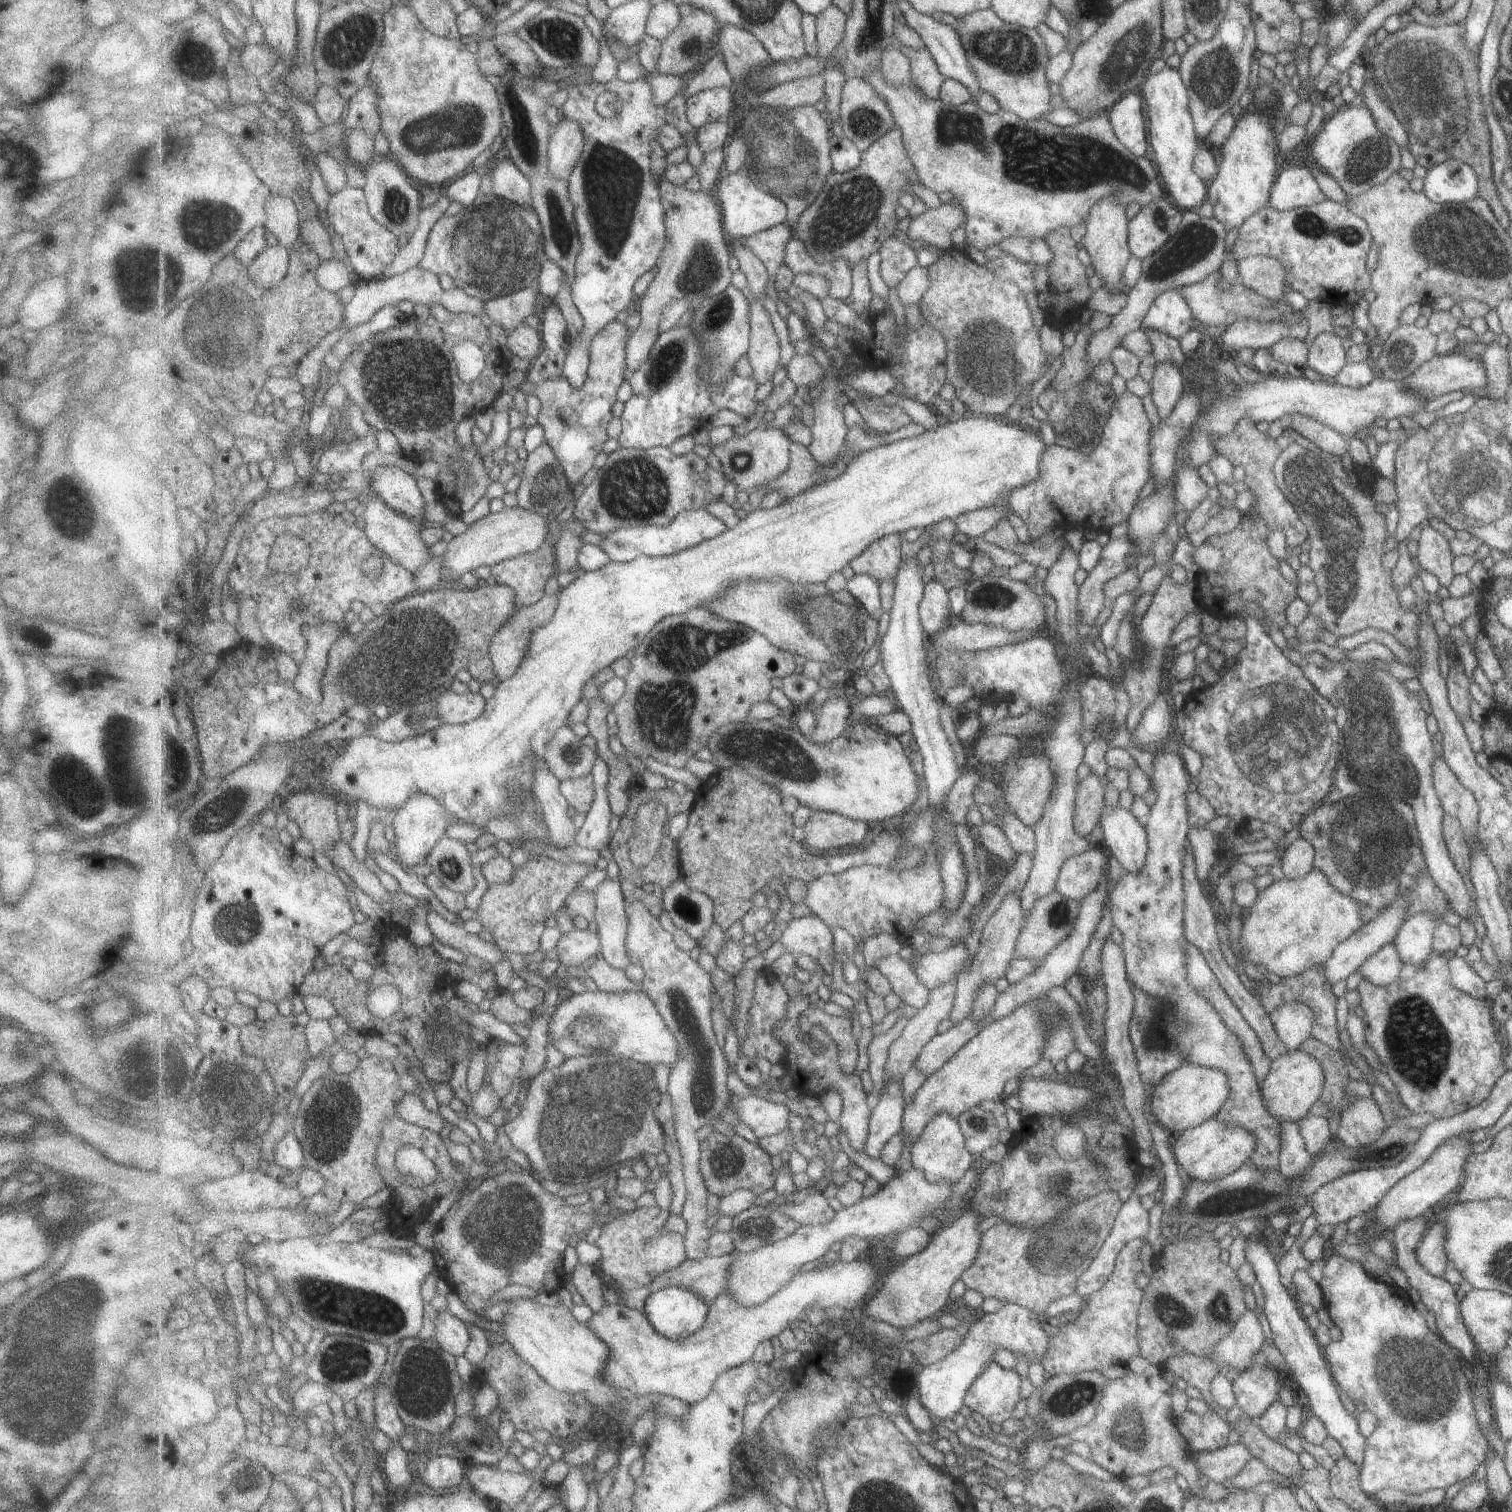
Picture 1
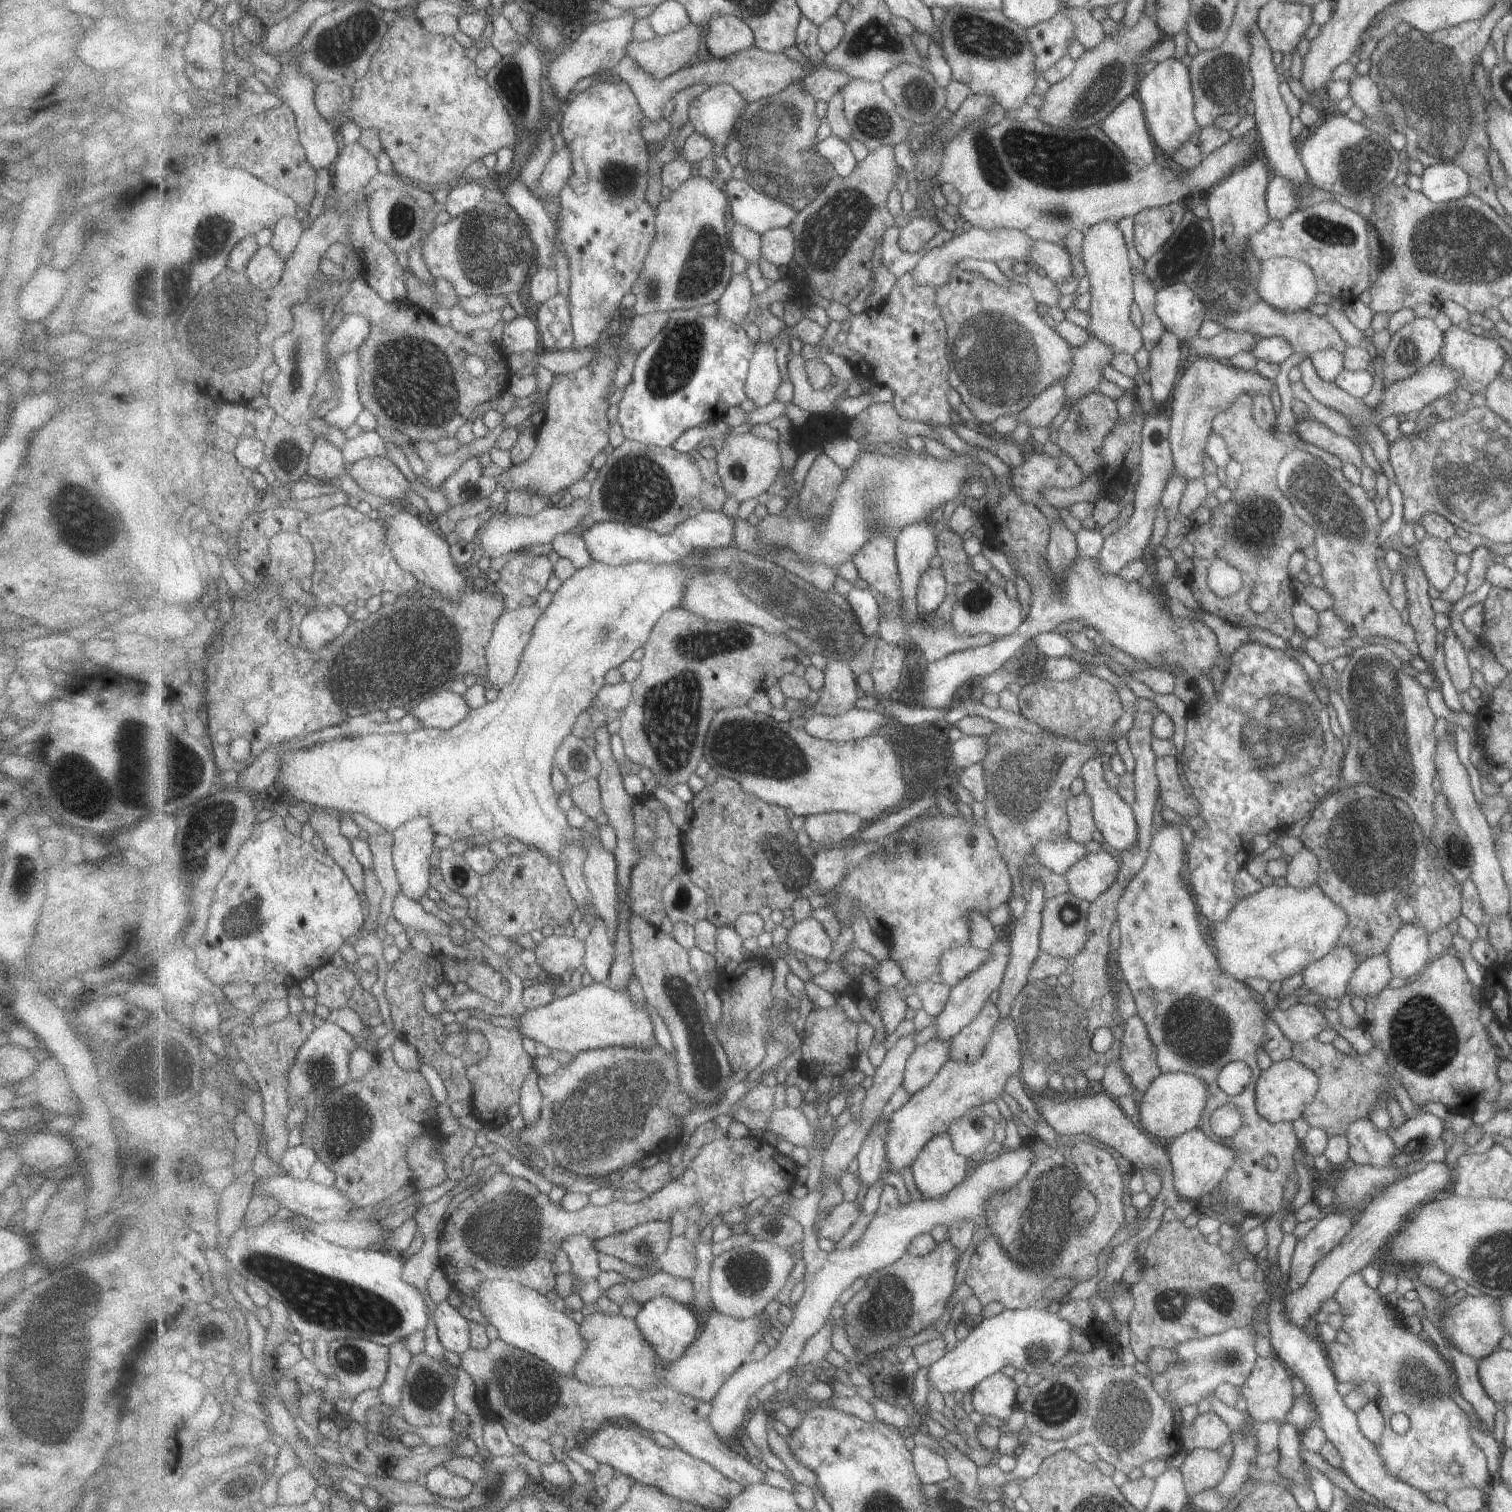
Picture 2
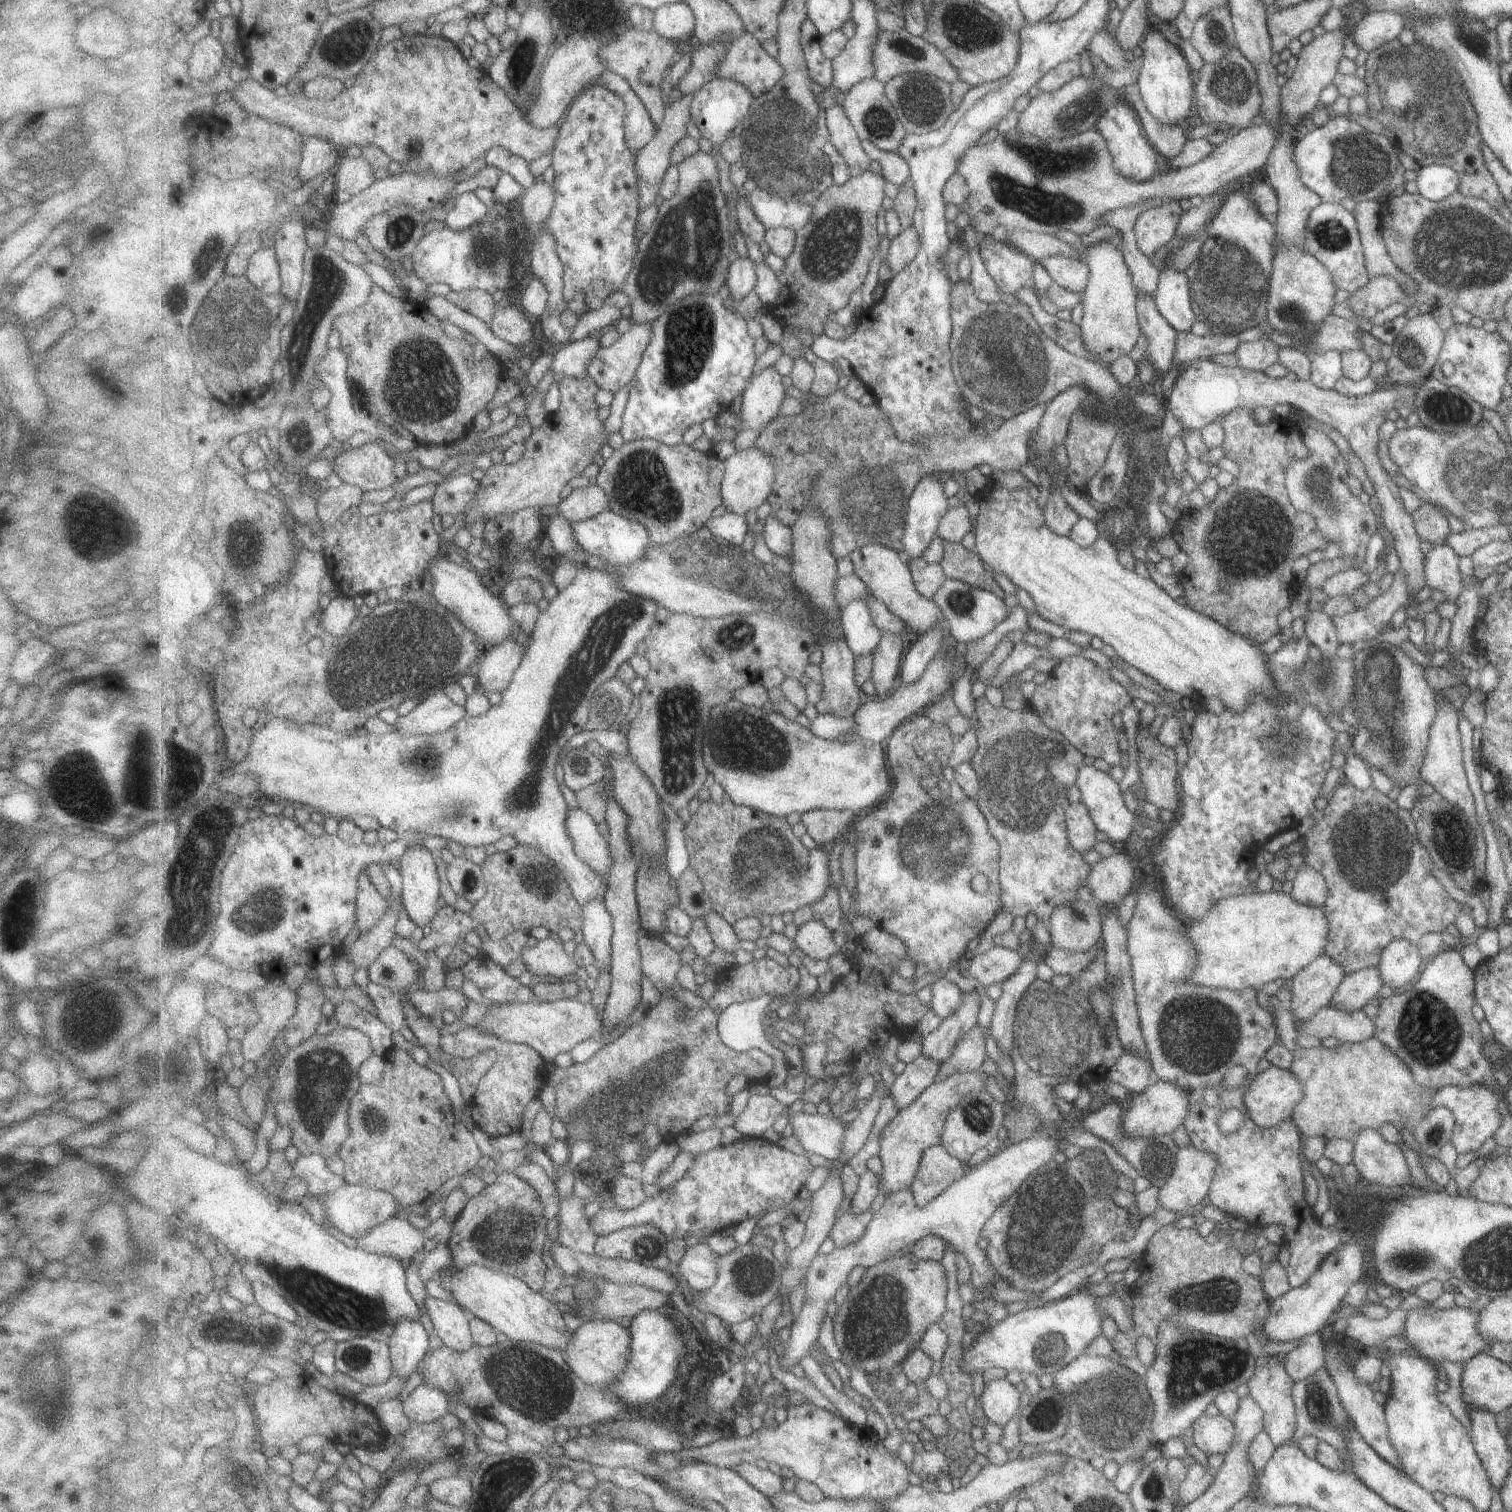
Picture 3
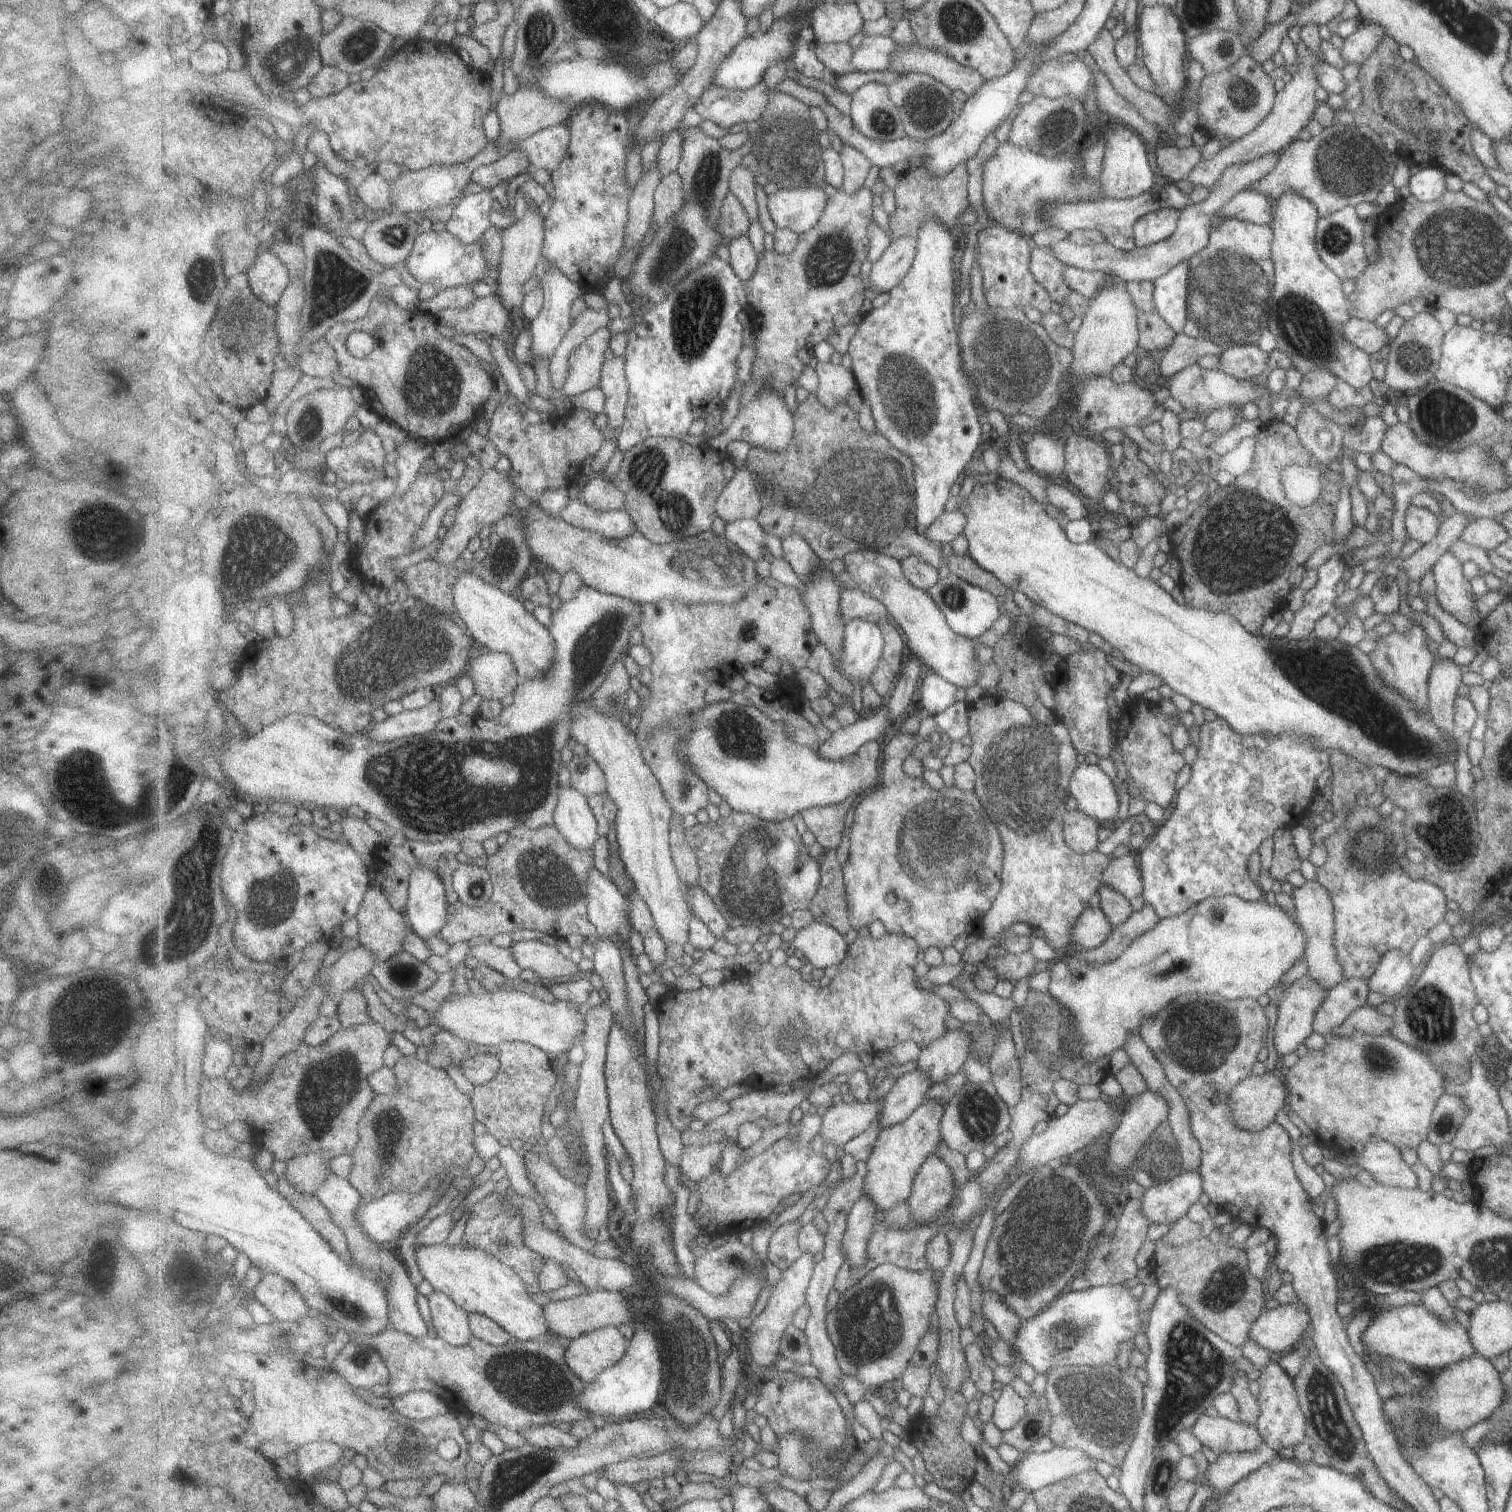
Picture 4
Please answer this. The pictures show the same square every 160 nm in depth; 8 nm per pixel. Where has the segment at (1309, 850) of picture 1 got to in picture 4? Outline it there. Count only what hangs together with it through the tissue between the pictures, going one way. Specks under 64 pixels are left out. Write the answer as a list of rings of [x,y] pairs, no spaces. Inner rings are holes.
[[[1315,880],[1305,881],[1292,892],[1290,898],[1294,904],[1295,918],[1305,937],[1302,958],[1305,958],[1307,964],[1306,975],[1327,992],[1331,987],[1345,980],[1341,965],[1336,961],[1332,943],[1334,933],[1332,902],[1326,890]]]

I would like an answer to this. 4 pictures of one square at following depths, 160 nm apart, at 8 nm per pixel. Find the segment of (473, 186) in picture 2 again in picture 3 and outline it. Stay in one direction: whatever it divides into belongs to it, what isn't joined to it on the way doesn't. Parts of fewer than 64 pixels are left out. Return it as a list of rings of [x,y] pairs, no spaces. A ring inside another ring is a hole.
[[[473,192],[458,195],[450,212],[446,215],[446,226],[454,231],[466,231],[489,218],[489,208]]]

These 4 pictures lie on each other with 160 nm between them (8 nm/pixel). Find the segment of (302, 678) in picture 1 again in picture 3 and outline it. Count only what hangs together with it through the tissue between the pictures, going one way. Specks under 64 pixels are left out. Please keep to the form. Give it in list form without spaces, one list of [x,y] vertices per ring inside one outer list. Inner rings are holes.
[[[340,594],[322,610],[322,625],[331,634],[341,637],[352,627],[357,617],[359,609],[355,606],[353,597]]]

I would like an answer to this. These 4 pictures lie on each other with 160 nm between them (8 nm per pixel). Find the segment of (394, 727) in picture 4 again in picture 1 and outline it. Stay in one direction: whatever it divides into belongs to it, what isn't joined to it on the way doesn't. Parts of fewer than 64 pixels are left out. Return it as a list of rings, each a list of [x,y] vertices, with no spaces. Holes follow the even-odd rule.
[[[442,690],[434,696],[436,714],[443,723],[458,725],[472,721],[486,712],[487,699],[482,694],[473,692],[456,693]]]

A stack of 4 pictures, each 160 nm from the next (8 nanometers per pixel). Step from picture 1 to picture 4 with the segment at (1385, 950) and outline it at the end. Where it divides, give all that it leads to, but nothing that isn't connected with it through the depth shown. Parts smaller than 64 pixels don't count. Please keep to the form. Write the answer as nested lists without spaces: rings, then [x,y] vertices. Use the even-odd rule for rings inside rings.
[[[1345,979],[1337,986],[1331,987],[1324,996],[1324,999],[1319,1004],[1315,1011],[1312,1020],[1312,1031],[1327,1037],[1332,1028],[1339,1026],[1341,1021],[1352,1011],[1366,1003],[1365,996],[1368,992],[1367,981],[1365,979]]]

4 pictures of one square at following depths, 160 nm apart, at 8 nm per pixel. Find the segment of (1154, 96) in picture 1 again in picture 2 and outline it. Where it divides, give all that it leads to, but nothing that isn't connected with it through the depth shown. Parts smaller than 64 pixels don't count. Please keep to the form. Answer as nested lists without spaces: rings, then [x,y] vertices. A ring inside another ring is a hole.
[[[1173,58],[1159,62],[1143,75],[1135,96],[1141,104],[1143,117],[1148,134],[1154,144],[1164,154],[1171,158],[1171,154],[1187,140],[1193,140],[1198,127],[1193,120],[1193,98],[1187,68]]]

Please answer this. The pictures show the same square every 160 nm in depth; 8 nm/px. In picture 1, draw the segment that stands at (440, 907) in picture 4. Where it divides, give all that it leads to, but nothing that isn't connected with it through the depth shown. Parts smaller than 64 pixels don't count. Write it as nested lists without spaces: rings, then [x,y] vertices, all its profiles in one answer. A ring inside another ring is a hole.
[[[417,794],[411,798],[401,810],[390,816],[390,823],[396,832],[394,840],[393,856],[396,856],[405,866],[419,866],[425,864],[433,848],[445,837],[445,832],[449,828],[449,810],[439,798],[433,798],[429,794]]]

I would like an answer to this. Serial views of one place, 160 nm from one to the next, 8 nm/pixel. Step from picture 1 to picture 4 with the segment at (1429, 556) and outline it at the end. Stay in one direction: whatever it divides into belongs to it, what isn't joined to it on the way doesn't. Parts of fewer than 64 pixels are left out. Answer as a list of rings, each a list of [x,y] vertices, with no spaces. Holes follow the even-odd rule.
[[[1447,550],[1430,568],[1434,578],[1434,599],[1447,614],[1476,630],[1482,616],[1475,614],[1474,600],[1476,596],[1470,589],[1469,581],[1462,575],[1461,563]]]

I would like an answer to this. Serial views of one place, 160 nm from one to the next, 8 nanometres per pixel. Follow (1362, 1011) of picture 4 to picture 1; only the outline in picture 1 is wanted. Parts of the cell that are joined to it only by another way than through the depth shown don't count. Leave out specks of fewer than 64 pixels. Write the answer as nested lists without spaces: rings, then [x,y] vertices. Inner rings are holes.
[[[1292,1001],[1271,1010],[1268,1018],[1277,1040],[1286,1051],[1296,1050],[1308,1037],[1313,1024],[1311,1010],[1301,1002]]]

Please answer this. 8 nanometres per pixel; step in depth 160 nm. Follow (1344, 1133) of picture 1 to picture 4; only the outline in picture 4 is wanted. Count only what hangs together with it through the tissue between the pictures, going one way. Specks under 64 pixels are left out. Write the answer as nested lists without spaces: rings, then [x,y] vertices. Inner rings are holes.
[[[1370,1140],[1355,1155],[1356,1164],[1371,1174],[1376,1183],[1390,1187],[1416,1188],[1416,1178],[1411,1167],[1401,1159],[1398,1148],[1391,1143]]]

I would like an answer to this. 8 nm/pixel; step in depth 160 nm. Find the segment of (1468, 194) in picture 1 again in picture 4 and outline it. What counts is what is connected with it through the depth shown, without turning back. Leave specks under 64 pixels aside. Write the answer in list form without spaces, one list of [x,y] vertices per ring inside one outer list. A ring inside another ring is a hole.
[[[1439,167],[1420,169],[1408,178],[1410,195],[1420,201],[1435,200],[1445,190],[1444,176]]]

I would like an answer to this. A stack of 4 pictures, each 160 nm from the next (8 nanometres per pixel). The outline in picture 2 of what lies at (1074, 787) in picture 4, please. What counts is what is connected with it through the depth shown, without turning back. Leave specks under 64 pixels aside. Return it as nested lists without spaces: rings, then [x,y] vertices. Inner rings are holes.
[[[1097,755],[1084,763],[1081,780],[1083,780],[1083,790],[1092,802],[1092,818],[1095,820],[1096,828],[1101,833],[1105,844],[1120,854],[1125,850],[1133,850],[1137,846],[1137,826],[1131,808],[1117,796],[1114,788],[1109,788],[1105,784],[1101,764],[1097,762]]]

